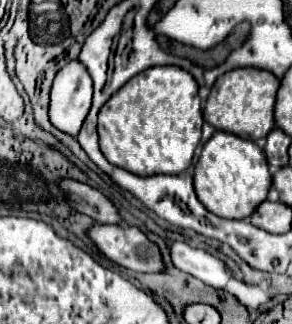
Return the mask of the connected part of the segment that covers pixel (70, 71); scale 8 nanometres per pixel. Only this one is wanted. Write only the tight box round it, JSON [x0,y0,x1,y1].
[49,60,93,136]

